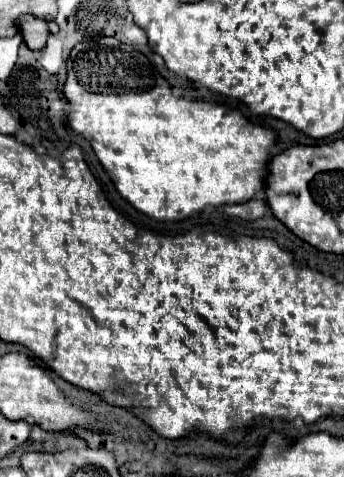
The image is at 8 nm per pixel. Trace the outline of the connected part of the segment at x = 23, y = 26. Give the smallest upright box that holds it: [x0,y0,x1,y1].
[17,16,49,50]

